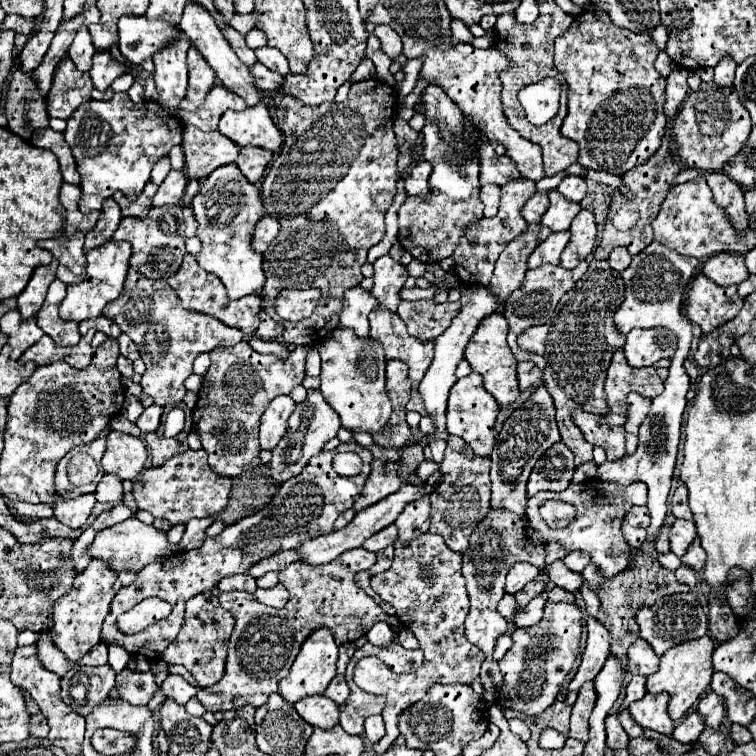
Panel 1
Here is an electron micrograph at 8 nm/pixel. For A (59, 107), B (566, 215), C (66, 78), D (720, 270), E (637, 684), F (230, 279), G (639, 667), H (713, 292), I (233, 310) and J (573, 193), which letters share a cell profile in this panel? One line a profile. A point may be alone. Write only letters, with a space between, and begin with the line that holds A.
A C
B
D
E
F
G
H
I
J

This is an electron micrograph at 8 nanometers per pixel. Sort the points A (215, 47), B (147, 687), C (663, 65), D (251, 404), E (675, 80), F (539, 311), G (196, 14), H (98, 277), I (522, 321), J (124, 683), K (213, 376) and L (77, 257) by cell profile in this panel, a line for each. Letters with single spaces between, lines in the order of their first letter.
A G
B J
C
D K
E
F I
H
L

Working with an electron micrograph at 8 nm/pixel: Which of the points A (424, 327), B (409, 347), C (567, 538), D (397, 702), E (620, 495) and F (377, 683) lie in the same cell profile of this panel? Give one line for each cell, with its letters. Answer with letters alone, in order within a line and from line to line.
A
B
C E
D F

